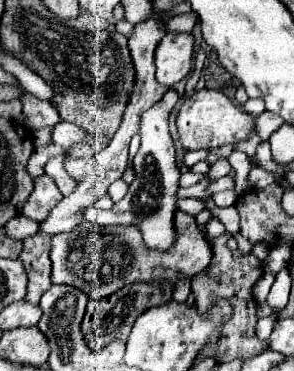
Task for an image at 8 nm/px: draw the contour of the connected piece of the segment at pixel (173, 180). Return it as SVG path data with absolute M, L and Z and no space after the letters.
M170 88L163 96L163 101L168 106L152 106L150 110L146 110L146 114L142 116L142 128L140 128L142 144L140 144L138 154L132 160L136 178L130 184L126 196L122 200L114 202L114 206L110 210L100 210L98 220L96 220L98 226L110 226L110 224L138 226L144 246L150 250L158 250L158 252L170 250L176 240L174 214L176 214L176 200L178 200L182 172L180 172L180 164L176 160L174 142L172 142L172 136L168 130L168 114L176 106L178 100L180 100L178 92L174 88Z

